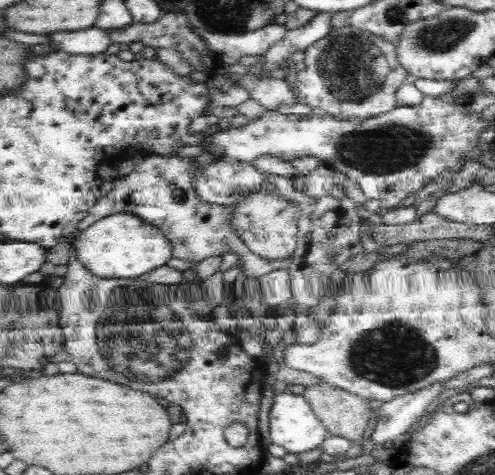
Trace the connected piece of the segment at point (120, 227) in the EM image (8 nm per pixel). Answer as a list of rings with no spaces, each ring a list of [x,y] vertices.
[[[125,213],[112,214],[94,222],[79,235],[74,235],[70,243],[77,261],[100,279],[138,278],[165,266],[172,257],[170,240],[161,230]]]

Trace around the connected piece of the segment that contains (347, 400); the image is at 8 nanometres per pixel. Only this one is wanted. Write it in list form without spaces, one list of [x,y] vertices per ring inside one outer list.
[[[321,381],[320,383],[305,385],[301,392],[305,401],[309,403],[309,407],[317,416],[318,421],[327,430],[328,435],[336,435],[346,437],[350,442],[358,441],[362,438],[370,420],[369,401],[348,391],[336,388],[330,383]]]

